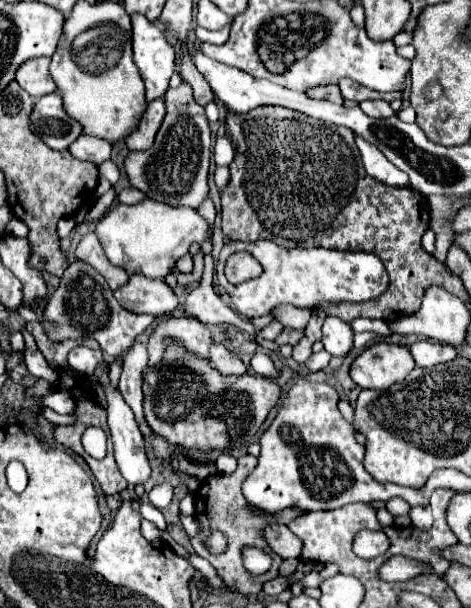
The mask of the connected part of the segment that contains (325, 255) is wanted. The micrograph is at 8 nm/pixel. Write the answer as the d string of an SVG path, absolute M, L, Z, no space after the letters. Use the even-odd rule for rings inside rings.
M257 240L257 242L233 242L225 244L217 262L217 276L219 284L227 290L231 296L235 310L247 318L257 318L265 316L275 308L277 304L289 302L297 308L315 308L319 302L365 302L371 298L377 298L379 294L385 292L389 278L387 272L381 264L381 260L375 254L367 252L339 252L339 250L325 250L321 247L313 248L284 248L277 246L275 242L269 240ZM233 252L249 252L253 254L259 264L263 264L263 274L259 278L247 280L239 286L231 286L227 282L223 268L227 258Z

